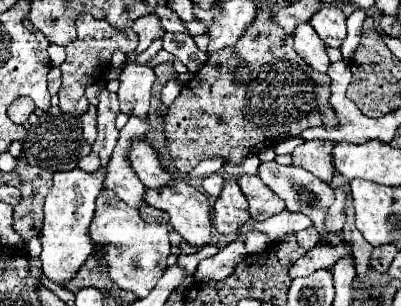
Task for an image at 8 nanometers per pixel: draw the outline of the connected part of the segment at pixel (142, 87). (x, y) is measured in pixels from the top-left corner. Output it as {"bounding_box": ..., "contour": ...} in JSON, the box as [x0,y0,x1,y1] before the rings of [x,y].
{"bounding_box":[119,61,155,117],"contour":[[[135,61],[125,63],[121,75],[119,75],[119,101],[121,111],[127,115],[147,117],[149,113],[149,99],[151,89],[155,83],[155,71],[149,65],[139,65]]]}

